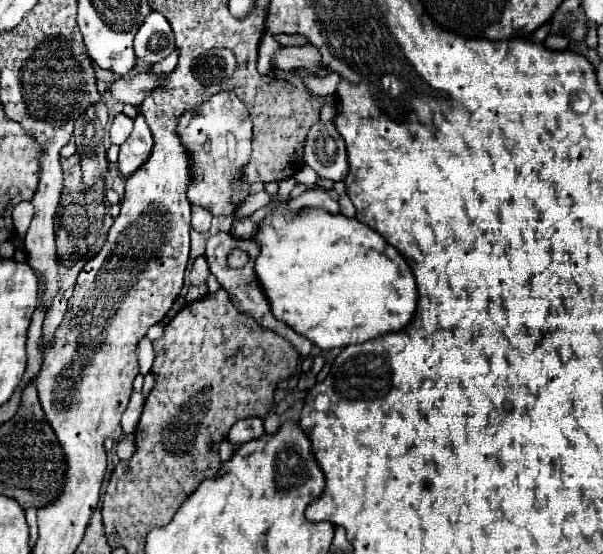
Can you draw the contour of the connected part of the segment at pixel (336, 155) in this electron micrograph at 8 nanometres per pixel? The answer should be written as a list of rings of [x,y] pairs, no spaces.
[[[318,122],[312,126],[304,146],[304,162],[318,172],[320,178],[346,180],[350,164],[344,138],[332,122]]]

